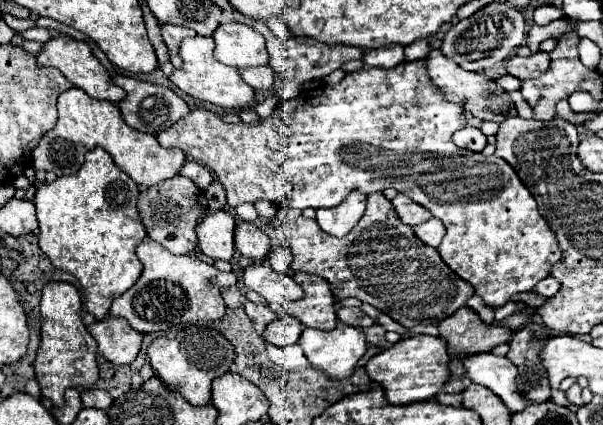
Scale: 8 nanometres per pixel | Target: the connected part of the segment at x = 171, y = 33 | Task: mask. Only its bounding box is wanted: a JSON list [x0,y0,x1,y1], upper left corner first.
[161,24,195,68]

